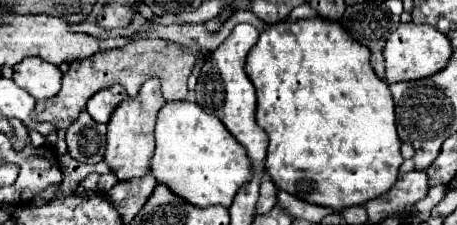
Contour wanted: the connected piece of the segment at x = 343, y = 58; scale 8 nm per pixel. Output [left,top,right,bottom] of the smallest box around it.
[246,17,404,209]

